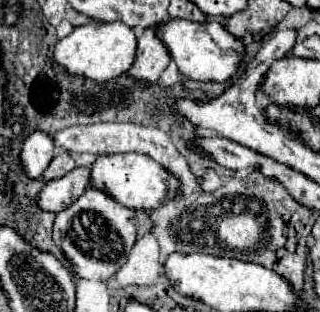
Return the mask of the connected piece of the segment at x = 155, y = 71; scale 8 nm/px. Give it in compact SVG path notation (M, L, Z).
M146 29L138 37L136 61L130 67L128 75L134 81L152 85L152 83L158 81L160 73L166 69L168 63L170 63L170 57L168 57L168 51L166 51L164 43L154 35L154 29Z

